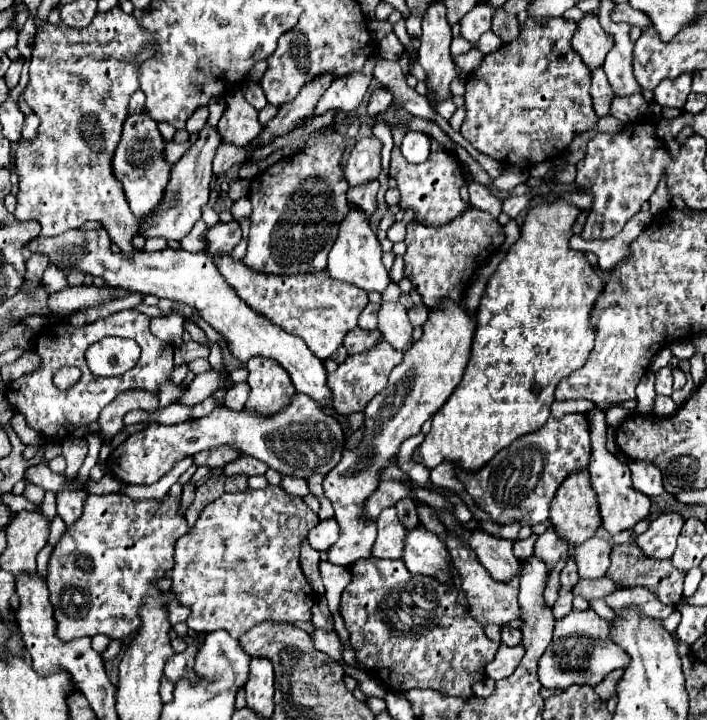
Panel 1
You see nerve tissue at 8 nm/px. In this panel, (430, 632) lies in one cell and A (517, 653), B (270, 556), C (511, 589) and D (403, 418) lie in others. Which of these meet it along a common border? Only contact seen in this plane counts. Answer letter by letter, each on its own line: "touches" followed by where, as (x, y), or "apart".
A: touches (491, 660)
B: apart
C: touches (472, 619)
D: touches (358, 559)

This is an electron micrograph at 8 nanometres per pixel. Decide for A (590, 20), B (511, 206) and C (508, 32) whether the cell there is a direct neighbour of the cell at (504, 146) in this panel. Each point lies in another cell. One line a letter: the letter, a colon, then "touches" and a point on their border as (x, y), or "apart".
A: touches (576, 50)
B: apart
C: touches (515, 38)

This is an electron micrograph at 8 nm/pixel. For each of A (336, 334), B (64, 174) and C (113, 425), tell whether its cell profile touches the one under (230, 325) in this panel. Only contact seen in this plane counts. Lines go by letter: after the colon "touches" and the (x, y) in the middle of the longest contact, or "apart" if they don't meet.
A: touches (262, 313)
B: touches (59, 234)
C: apart

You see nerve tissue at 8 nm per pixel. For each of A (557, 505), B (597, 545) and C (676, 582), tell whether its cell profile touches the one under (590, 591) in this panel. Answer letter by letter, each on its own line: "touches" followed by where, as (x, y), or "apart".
A: apart
B: touches (592, 579)
C: touches (611, 581)

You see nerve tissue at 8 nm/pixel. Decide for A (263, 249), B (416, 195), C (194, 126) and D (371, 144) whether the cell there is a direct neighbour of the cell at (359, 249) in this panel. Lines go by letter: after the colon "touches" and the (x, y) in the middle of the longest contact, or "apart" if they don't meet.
A: touches (336, 235)
B: apart
C: apart
D: apart

